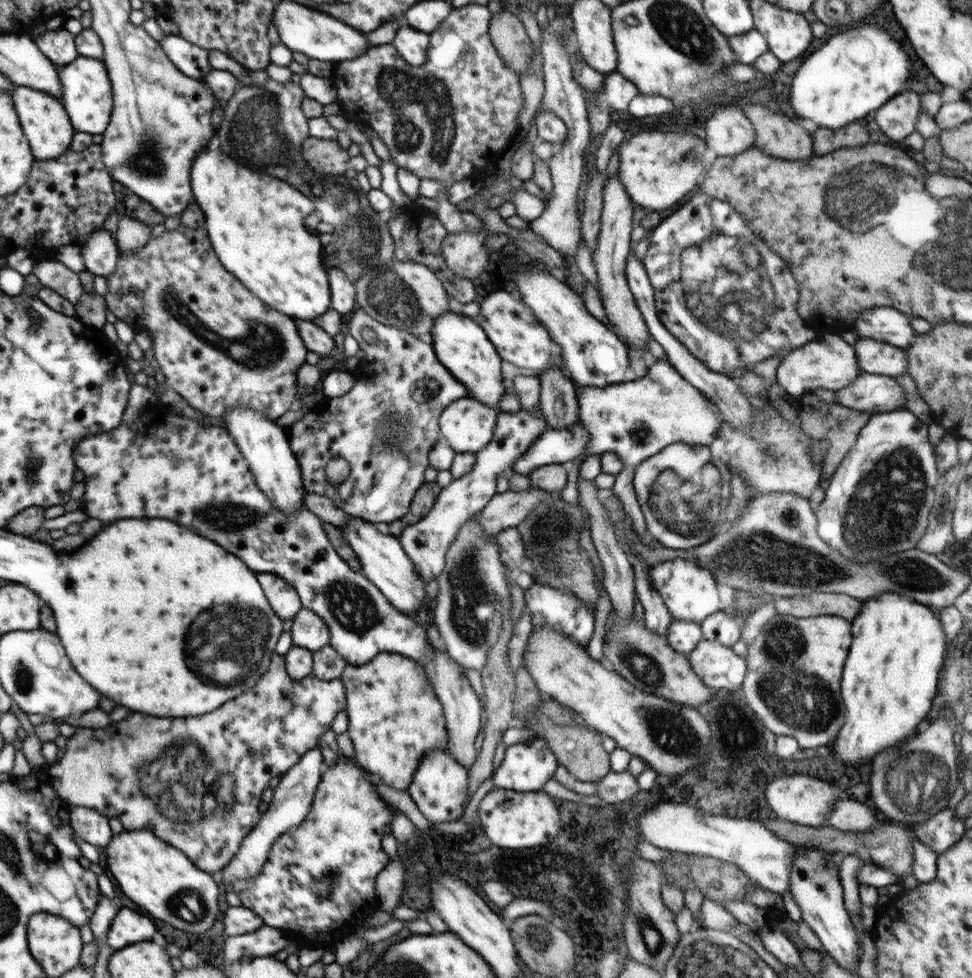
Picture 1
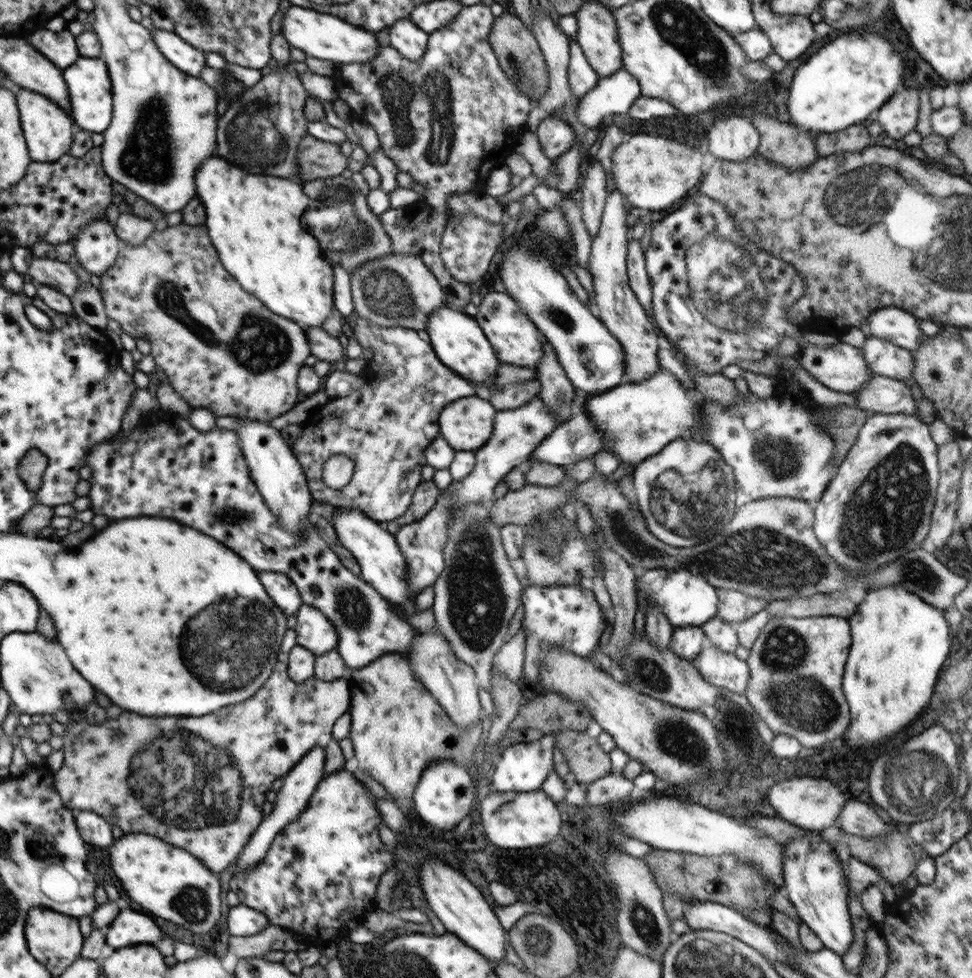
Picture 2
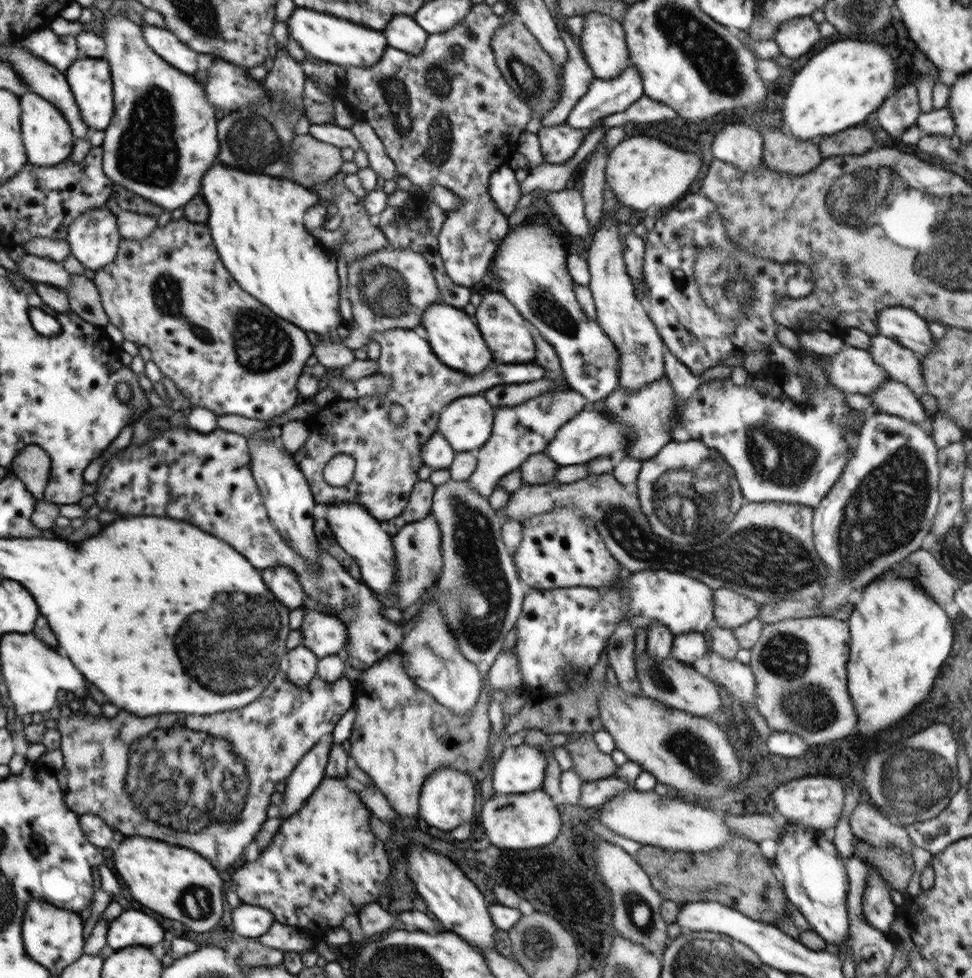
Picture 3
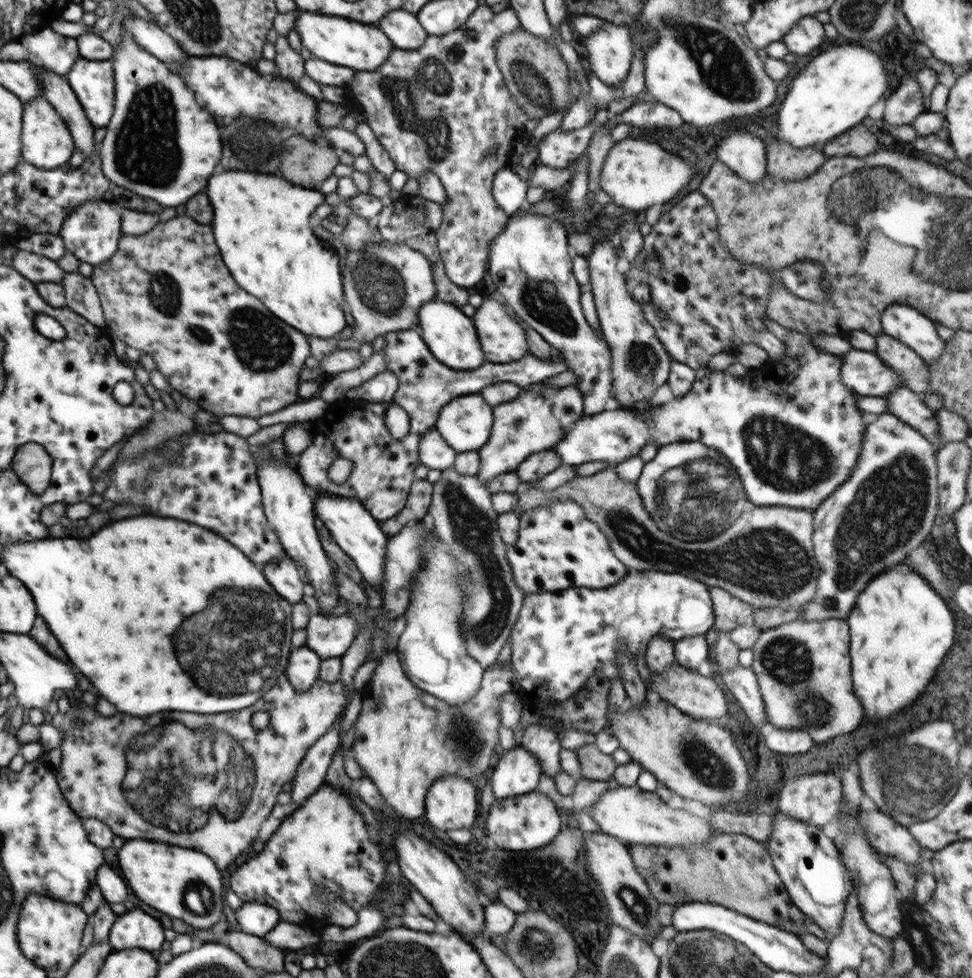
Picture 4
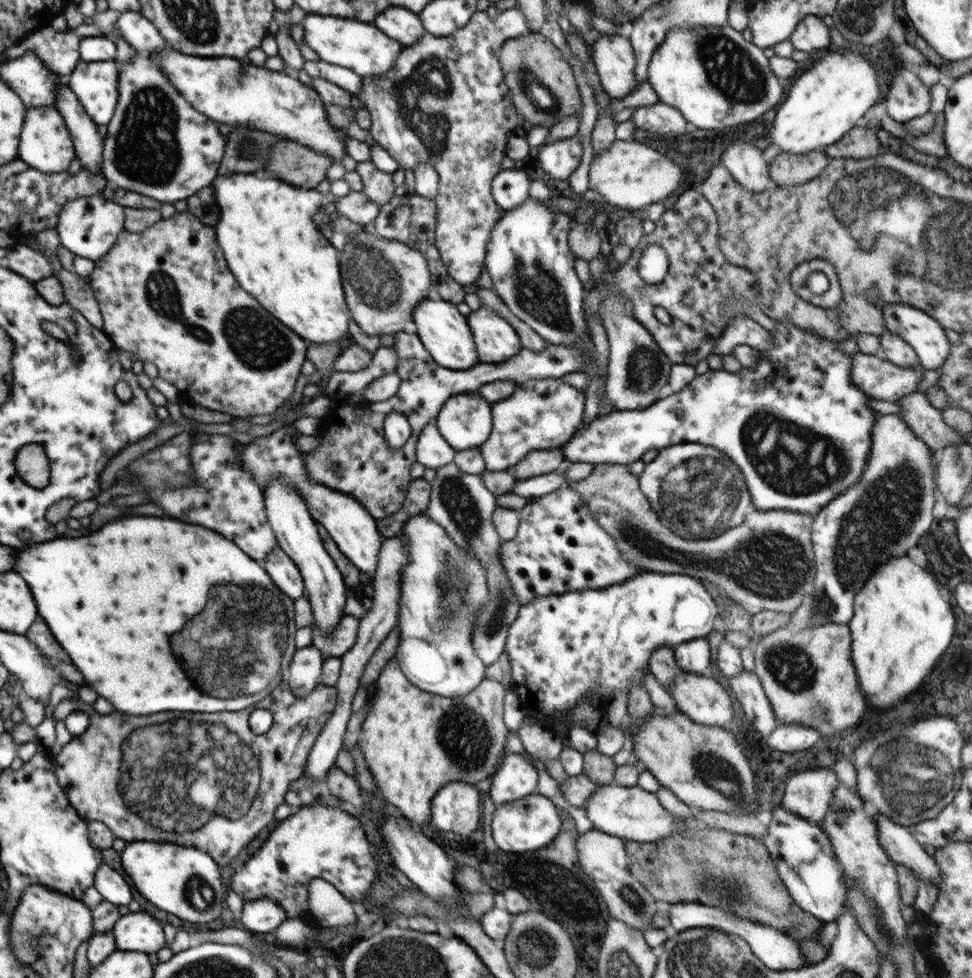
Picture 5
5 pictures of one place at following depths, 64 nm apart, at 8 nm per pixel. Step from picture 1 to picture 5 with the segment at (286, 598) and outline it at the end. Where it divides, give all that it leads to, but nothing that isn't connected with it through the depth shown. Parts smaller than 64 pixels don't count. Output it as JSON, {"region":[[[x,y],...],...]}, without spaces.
{"region":[[[279,545],[261,563],[280,592],[293,601],[303,596],[305,585],[301,572]]]}

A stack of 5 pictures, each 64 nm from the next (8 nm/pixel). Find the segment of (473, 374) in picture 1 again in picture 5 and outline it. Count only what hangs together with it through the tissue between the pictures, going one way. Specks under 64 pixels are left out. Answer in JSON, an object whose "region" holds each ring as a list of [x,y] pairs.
{"region":[[[426,298],[413,310],[412,318],[419,339],[438,366],[452,370],[468,370],[480,363],[467,317],[456,309],[455,304],[442,299]]]}

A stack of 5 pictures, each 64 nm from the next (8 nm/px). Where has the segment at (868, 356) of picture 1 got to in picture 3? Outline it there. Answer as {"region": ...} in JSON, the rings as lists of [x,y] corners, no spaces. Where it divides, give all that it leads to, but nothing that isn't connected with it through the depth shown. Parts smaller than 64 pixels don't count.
{"region":[[[876,334],[871,337],[868,352],[873,361],[888,373],[890,379],[907,384],[918,397],[927,392],[920,356],[913,350],[894,339]]]}

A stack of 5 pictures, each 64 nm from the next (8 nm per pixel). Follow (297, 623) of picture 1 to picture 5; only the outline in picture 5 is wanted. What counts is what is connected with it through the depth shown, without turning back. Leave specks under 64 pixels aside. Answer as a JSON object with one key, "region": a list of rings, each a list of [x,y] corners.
{"region":[[[345,614],[336,625],[335,630],[333,630],[331,634],[326,635],[319,630],[314,622],[310,626],[313,630],[313,640],[311,644],[318,647],[326,657],[341,657],[343,654],[346,654],[357,641],[360,621],[361,619],[353,615]]]}

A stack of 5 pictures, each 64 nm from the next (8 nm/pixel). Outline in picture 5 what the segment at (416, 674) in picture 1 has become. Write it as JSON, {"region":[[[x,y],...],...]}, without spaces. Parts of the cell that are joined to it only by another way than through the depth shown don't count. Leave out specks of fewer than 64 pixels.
{"region":[[[392,657],[375,681],[377,690],[369,694],[373,701],[362,723],[358,746],[362,749],[367,767],[376,780],[380,794],[417,828],[432,826],[432,799],[445,784],[465,782],[476,785],[493,775],[505,751],[509,730],[504,723],[506,689],[499,681],[484,679],[471,693],[462,698],[446,698],[429,693],[412,684],[402,672],[399,661]]]}

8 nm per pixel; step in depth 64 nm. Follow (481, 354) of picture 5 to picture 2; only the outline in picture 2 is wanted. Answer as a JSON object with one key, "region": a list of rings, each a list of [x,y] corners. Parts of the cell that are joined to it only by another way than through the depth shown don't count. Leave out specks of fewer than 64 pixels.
{"region":[[[499,287],[494,292],[487,293],[477,308],[476,322],[490,341],[500,362],[537,369],[543,355],[543,340],[541,340],[543,334],[520,305]]]}

